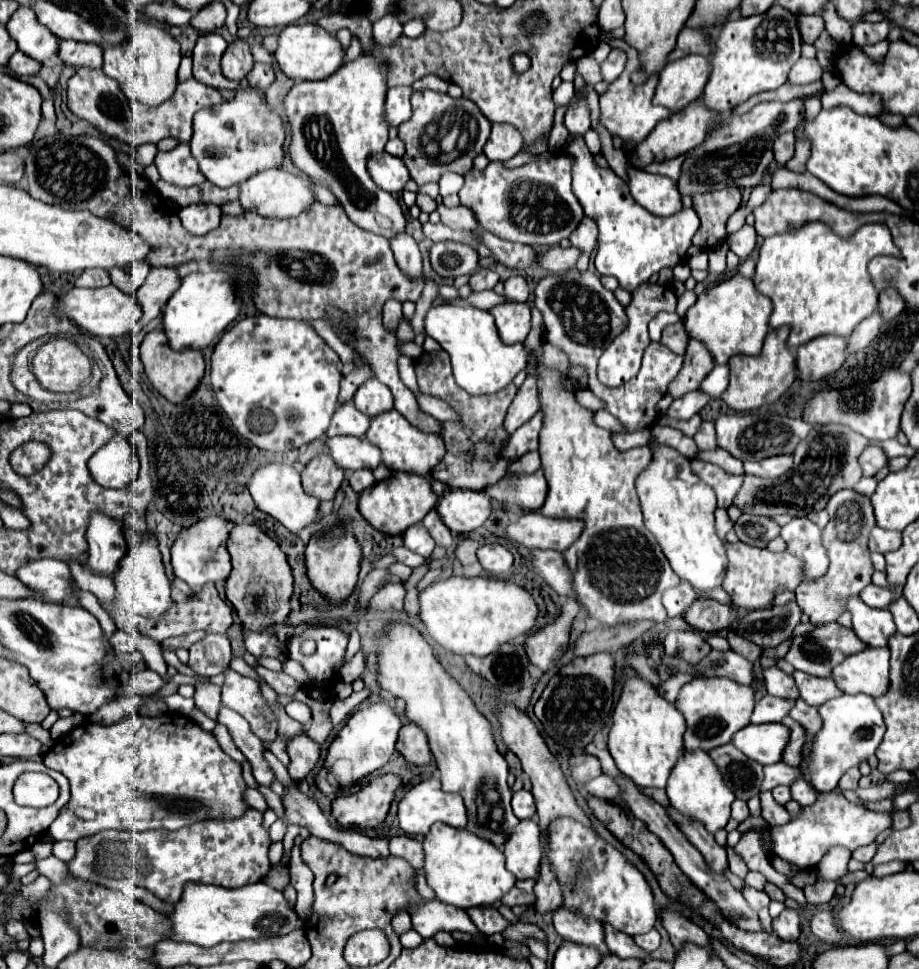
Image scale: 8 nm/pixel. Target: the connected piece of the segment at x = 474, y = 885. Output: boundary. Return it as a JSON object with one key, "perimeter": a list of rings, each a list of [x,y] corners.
{"perimeter":[[[434,823],[424,837],[424,875],[440,901],[460,909],[498,903],[516,883],[516,877],[504,867],[504,853],[498,847],[444,823]]]}

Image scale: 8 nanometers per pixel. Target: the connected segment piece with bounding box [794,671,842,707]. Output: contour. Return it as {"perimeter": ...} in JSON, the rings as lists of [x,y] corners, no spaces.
{"perimeter":[[[794,671],[794,679],[800,691],[800,699],[804,699],[808,705],[822,705],[828,699],[834,699],[842,695],[842,691],[832,683],[832,679],[822,679],[822,677],[812,677],[802,671]]]}

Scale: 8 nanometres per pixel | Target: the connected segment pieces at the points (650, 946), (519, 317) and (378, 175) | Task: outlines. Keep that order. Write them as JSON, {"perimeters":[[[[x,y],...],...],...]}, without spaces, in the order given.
{"perimeters":[[[[652,929],[650,933],[642,933],[642,935],[634,935],[636,945],[640,945],[644,951],[652,953],[654,949],[658,949],[660,945],[660,933],[656,929]]],[[[502,303],[490,309],[496,319],[496,327],[502,343],[522,343],[530,331],[530,307],[528,303]]],[[[374,153],[368,159],[368,173],[372,181],[388,191],[388,193],[398,193],[404,191],[404,185],[410,181],[410,173],[400,157],[392,157],[390,153]]]]}

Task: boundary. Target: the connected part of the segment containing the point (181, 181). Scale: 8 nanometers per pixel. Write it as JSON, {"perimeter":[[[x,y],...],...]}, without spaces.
{"perimeter":[[[184,143],[174,147],[172,151],[158,153],[154,159],[154,165],[160,171],[160,177],[166,183],[172,183],[176,187],[194,187],[206,181],[204,175],[198,171],[188,145]]]}

